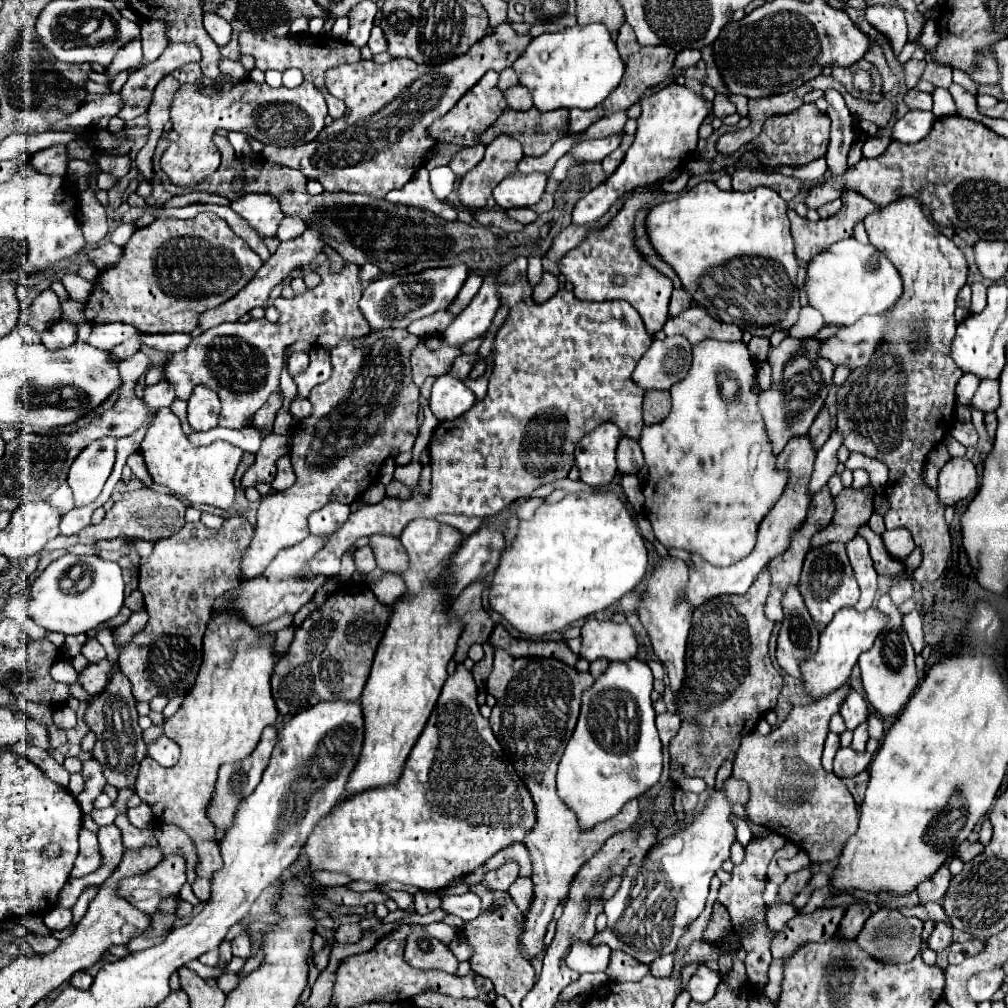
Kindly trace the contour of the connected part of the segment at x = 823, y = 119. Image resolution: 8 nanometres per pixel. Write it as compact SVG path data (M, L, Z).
M803 104L787 116L771 116L765 120L761 134L747 148L761 148L763 162L769 166L805 166L827 154L831 118L819 112L815 104Z

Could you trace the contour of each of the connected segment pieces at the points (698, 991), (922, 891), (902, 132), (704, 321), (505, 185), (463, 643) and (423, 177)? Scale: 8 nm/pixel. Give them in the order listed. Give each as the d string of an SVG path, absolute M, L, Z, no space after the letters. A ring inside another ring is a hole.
M703 964L691 976L691 980L687 984L687 990L689 990L689 994L695 1002L709 1002L715 996L715 990L717 990L719 982L721 982L721 974Z
M945 862L945 864L935 872L935 876L931 876L929 880L925 880L925 882L921 882L921 884L917 886L919 902L921 902L921 904L925 904L925 902L929 902L929 900L939 902L939 900L945 896L947 888L949 888L949 882L951 882L951 872L949 872L949 864Z
M909 110L903 118L899 118L893 126L893 138L905 144L913 144L923 140L933 124L935 124L935 116L933 112L923 112L923 110Z
M695 306L687 308L675 318L669 318L663 326L663 332L667 336L681 334L691 340L691 344L697 344L705 338L717 338L717 340L741 340L741 328L735 324L727 324L721 320L713 320L713 316L707 314L707 310Z
M513 172L495 186L493 198L503 210L519 208L519 206L533 206L541 199L546 186L547 174Z
M483 580L469 584L453 602L453 614L463 618L463 622L465 622L465 630L459 638L459 646L455 652L457 662L463 662L467 658L467 650L471 644L487 642L495 628L491 616L485 612L483 602L481 602L483 588L485 588Z
M421 168L411 182L407 182L401 190L391 190L387 196L387 202L393 204L411 204L421 210L429 210L431 214L443 218L443 220L457 220L457 212L453 206L447 206L445 202L439 202L429 184L429 172L427 168Z

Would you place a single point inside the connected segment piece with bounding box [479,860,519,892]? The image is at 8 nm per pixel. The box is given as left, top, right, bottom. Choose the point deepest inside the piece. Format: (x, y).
(500, 879)

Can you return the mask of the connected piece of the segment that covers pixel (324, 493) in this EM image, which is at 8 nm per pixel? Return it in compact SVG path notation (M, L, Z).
M377 330L369 332L359 340L341 342L333 348L331 352L333 376L331 380L317 384L311 390L309 400L313 404L313 414L309 420L303 420L295 426L293 434L295 440L289 456L293 462L293 470L297 474L297 482L291 488L267 494L261 500L257 512L255 538L241 554L239 584L259 576L281 548L305 540L309 536L307 516L311 512L319 510L323 504L331 500L339 500L345 504L355 502L369 486L377 482L381 464L391 456L395 448L399 452L413 448L417 436L417 414L421 406L419 406L419 388L411 380L411 352L417 348L419 342L421 338L411 336L407 330Z

